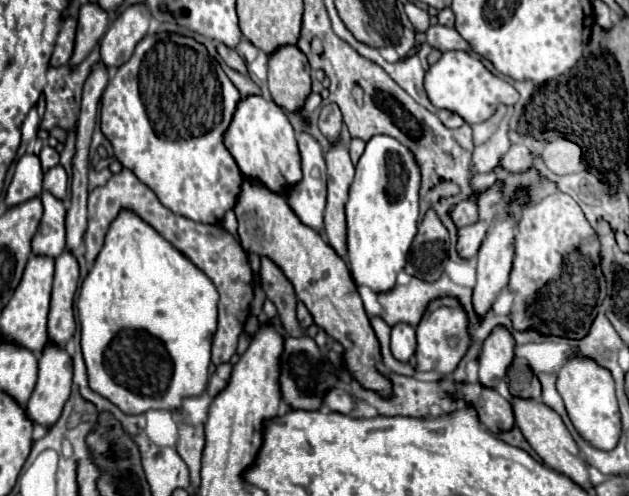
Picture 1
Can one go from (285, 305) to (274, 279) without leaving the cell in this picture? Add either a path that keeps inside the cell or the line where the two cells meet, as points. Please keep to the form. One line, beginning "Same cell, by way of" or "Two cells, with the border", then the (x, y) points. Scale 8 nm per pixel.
Same cell, by way of (281, 291)

